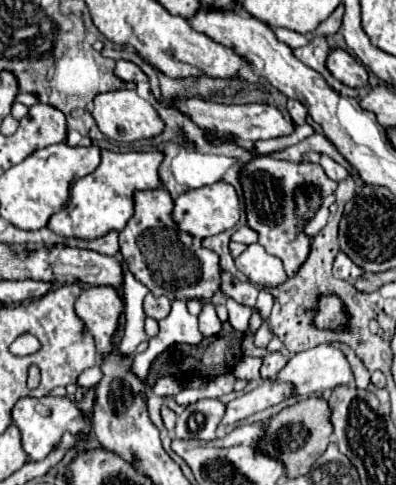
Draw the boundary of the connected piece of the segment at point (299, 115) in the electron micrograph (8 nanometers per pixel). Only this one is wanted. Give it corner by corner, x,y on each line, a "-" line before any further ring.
288,99
288,107
286,107
286,109
288,109
288,113
290,113
294,125
302,125
302,123
306,121
308,111
306,111
306,107
304,107
300,101
296,101
296,99

